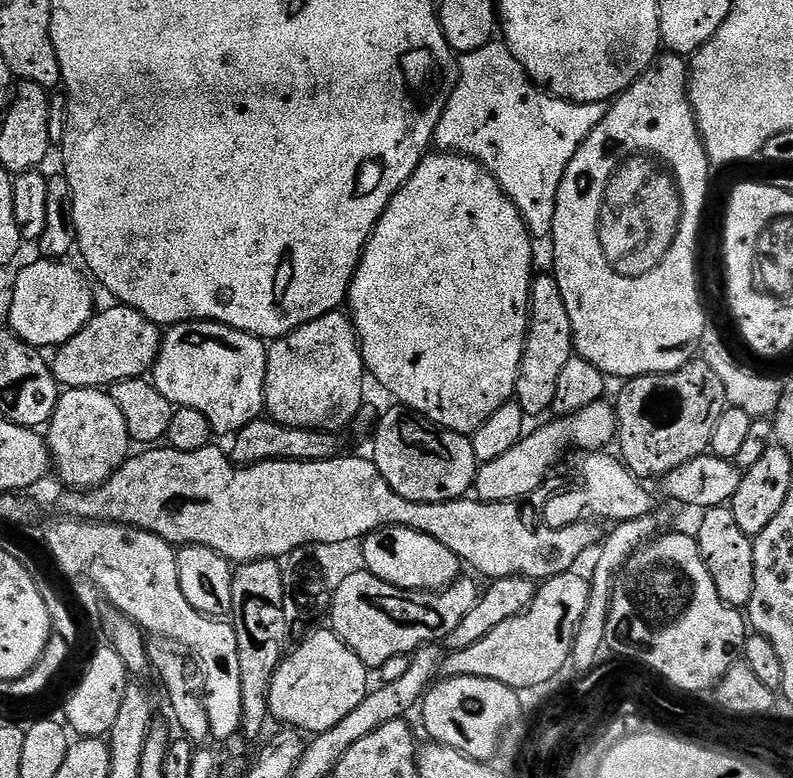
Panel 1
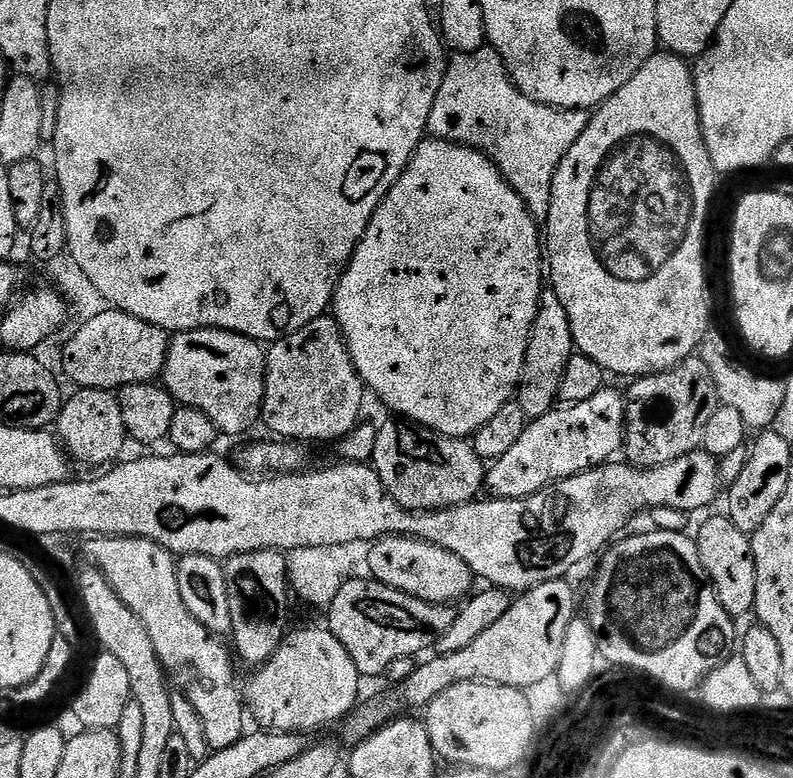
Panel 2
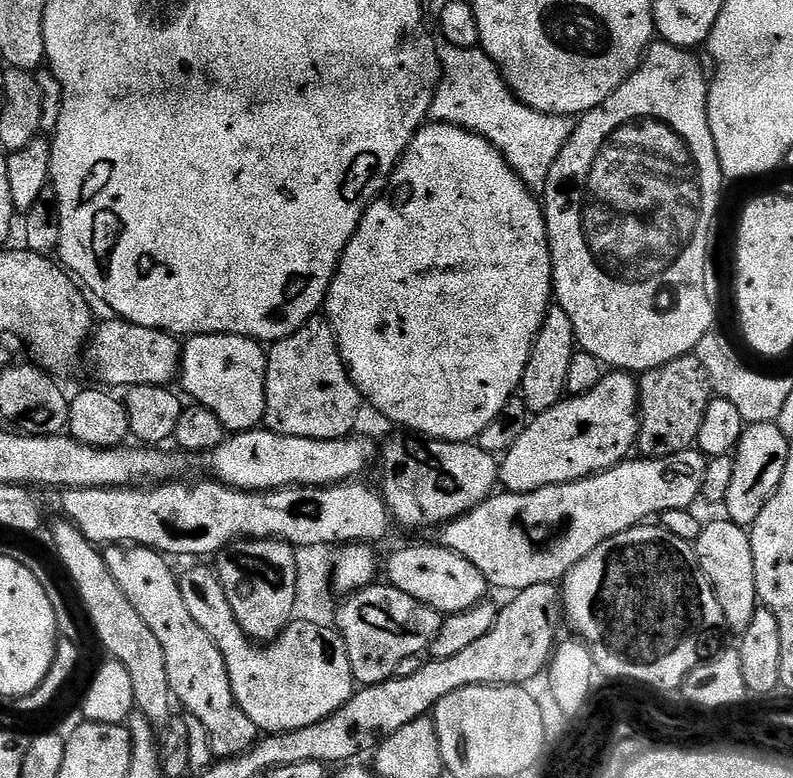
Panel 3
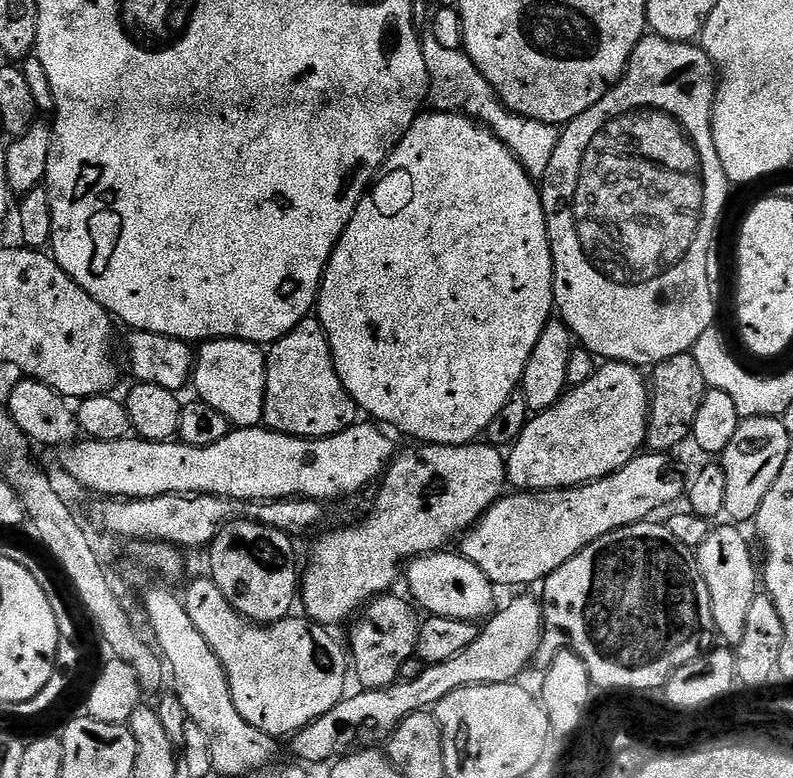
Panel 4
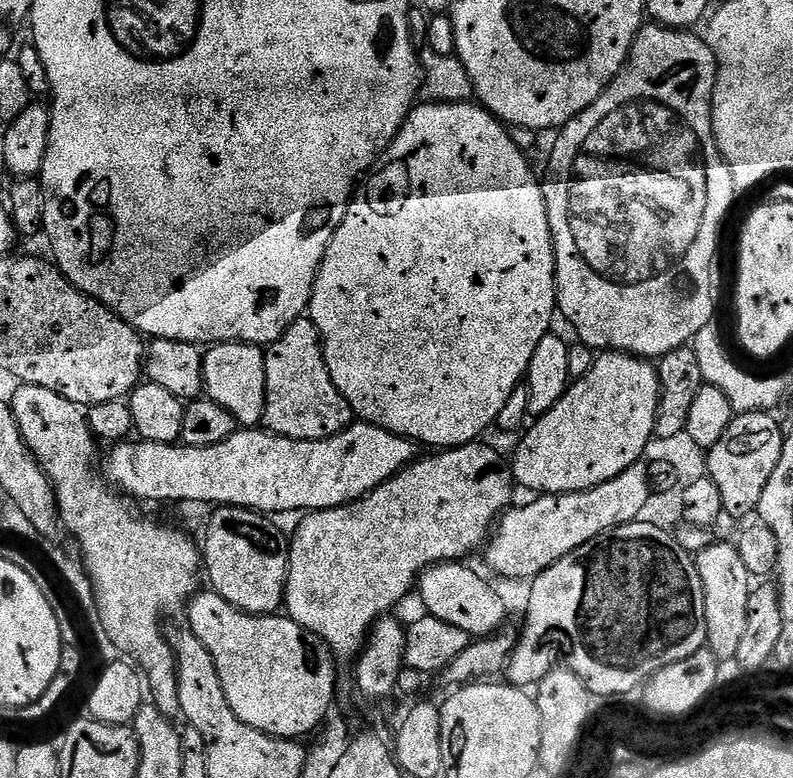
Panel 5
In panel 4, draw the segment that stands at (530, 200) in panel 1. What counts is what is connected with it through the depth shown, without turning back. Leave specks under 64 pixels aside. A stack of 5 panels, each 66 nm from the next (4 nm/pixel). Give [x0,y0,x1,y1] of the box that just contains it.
[420,34,561,181]

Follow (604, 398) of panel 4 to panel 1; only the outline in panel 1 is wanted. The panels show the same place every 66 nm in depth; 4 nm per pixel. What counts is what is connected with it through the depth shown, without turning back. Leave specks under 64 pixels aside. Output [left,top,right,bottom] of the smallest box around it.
[474,402,616,504]

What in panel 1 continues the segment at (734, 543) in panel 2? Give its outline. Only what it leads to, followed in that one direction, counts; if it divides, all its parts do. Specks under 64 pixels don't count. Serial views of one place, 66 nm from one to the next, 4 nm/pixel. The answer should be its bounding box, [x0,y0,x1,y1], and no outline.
[694,507,754,609]

